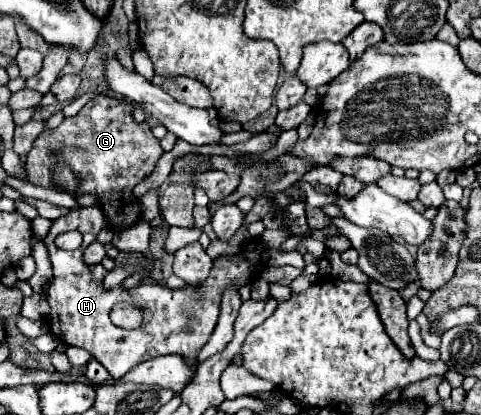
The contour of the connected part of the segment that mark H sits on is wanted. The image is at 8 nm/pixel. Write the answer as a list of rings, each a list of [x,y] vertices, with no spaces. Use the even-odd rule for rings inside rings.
[[[97,205],[71,211],[67,217],[53,221],[49,235],[43,239],[53,267],[53,279],[47,287],[47,301],[51,307],[47,317],[49,317],[49,329],[57,339],[67,343],[69,347],[87,349],[111,373],[113,379],[121,379],[135,365],[159,355],[175,353],[185,359],[197,359],[199,351],[209,341],[217,325],[223,291],[227,287],[241,289],[243,285],[249,285],[263,271],[261,257],[265,249],[257,239],[251,239],[241,253],[217,257],[213,261],[209,277],[197,287],[185,285],[181,289],[171,289],[161,283],[141,283],[133,289],[123,289],[121,285],[105,289],[101,281],[95,281],[91,277],[89,265],[83,261],[85,247],[95,241],[101,229],[103,229],[103,211]],[[73,229],[77,229],[83,235],[83,245],[77,251],[57,249],[53,239],[63,231]],[[121,301],[135,303],[143,309],[145,319],[141,327],[127,331],[111,323],[111,307]]]

